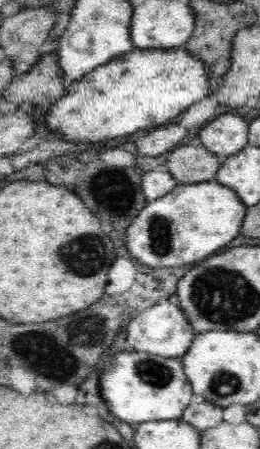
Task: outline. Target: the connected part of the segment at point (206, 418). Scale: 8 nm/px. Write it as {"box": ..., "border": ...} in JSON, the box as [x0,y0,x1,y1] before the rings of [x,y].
{"box":[181,395,224,432],"border":[[[193,395],[188,407],[184,410],[181,420],[188,422],[197,431],[203,432],[214,428],[224,420],[222,406],[216,406],[205,400],[204,396]]]}

